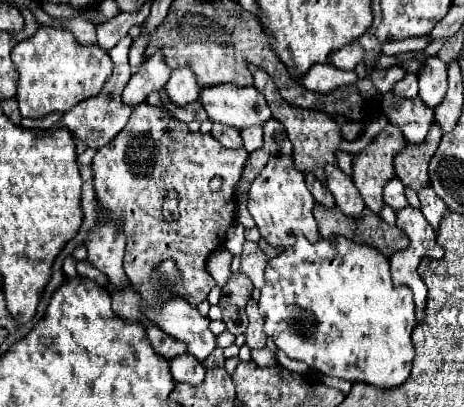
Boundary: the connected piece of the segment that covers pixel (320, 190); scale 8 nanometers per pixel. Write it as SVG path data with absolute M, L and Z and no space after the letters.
M307 172L305 178L307 178L307 186L309 186L309 190L311 190L315 202L323 202L323 206L333 206L333 204L335 204L333 196L329 194L329 190L327 190L325 184L321 184L311 172Z

